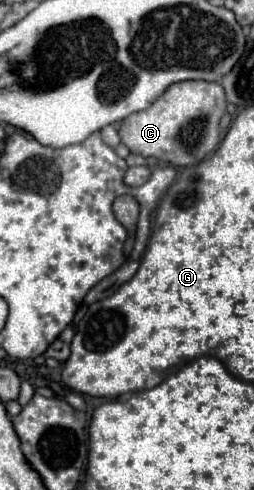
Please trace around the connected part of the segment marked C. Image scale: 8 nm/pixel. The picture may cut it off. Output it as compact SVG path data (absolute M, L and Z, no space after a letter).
M185 80L171 84L147 110L127 116L119 126L121 142L145 158L155 156L173 166L191 166L201 162L219 144L219 120L227 102L219 82Z

